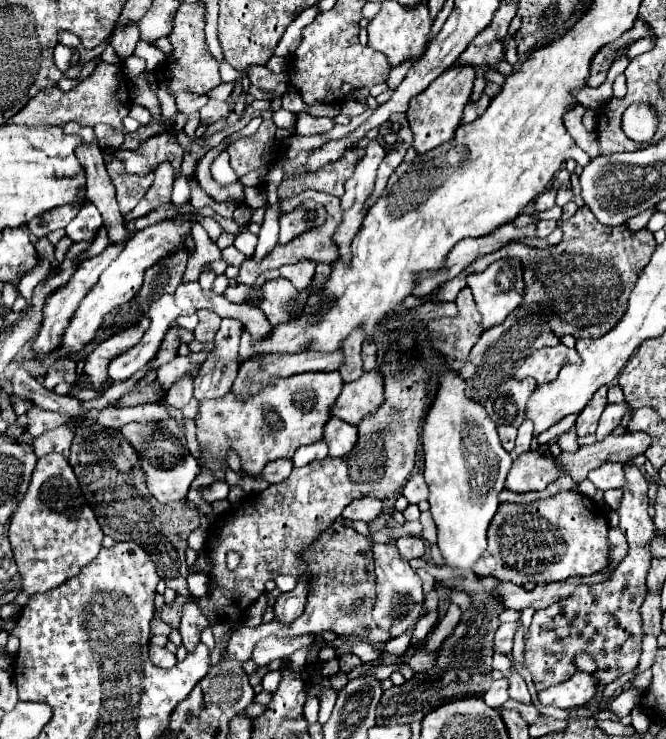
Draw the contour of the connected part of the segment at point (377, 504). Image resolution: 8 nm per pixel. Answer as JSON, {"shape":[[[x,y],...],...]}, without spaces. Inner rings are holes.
{"shape":[[[358,498],[354,502],[350,502],[344,512],[342,518],[346,520],[364,520],[364,522],[372,522],[374,518],[378,518],[382,514],[382,500],[376,498]]]}

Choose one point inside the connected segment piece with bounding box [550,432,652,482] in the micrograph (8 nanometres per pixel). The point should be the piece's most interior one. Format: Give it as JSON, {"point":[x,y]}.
{"point":[621,448]}

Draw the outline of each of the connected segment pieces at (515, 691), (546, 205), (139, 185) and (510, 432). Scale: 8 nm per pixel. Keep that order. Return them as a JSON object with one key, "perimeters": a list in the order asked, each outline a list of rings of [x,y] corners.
{"perimeters":[[[[510,666],[510,674],[506,676],[506,680],[508,680],[508,694],[510,694],[510,698],[512,700],[518,700],[518,702],[522,702],[522,704],[530,704],[530,692],[528,692],[528,688],[526,688],[526,682],[524,682],[524,678],[518,674],[518,670],[514,668],[514,666]]],[[[548,188],[548,190],[544,190],[542,194],[538,194],[536,196],[536,200],[534,200],[534,208],[536,210],[550,210],[556,202],[556,190],[554,188]]],[[[102,154],[102,156],[106,160],[106,170],[116,186],[116,198],[120,204],[120,212],[126,214],[140,202],[140,198],[152,186],[154,174],[146,174],[146,176],[124,174],[124,162],[120,162],[120,158],[112,158],[112,154]]],[[[498,426],[498,434],[502,440],[502,446],[506,452],[512,452],[514,438],[516,438],[516,426]]]]}

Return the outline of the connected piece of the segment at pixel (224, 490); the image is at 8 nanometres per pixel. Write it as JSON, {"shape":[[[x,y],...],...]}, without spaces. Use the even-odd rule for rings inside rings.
{"shape":[[[216,480],[206,492],[202,492],[202,498],[208,502],[216,502],[216,500],[226,500],[228,498],[228,482],[226,480]]]}

